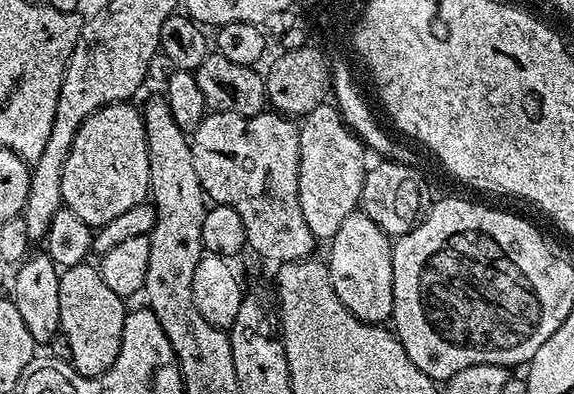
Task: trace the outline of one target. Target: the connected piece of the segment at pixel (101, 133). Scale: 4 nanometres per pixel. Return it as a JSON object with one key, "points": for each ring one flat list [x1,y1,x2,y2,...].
{"points":[[112,101,92,110,75,135,61,173,63,206,73,209,73,213,77,213,77,217,81,217,81,221,85,221,93,229,105,226,113,221,113,217,121,217,125,209,133,209,133,205,144,202,149,195,151,170,147,152,147,131,143,127,140,108,130,107,127,103,130,102]]}

